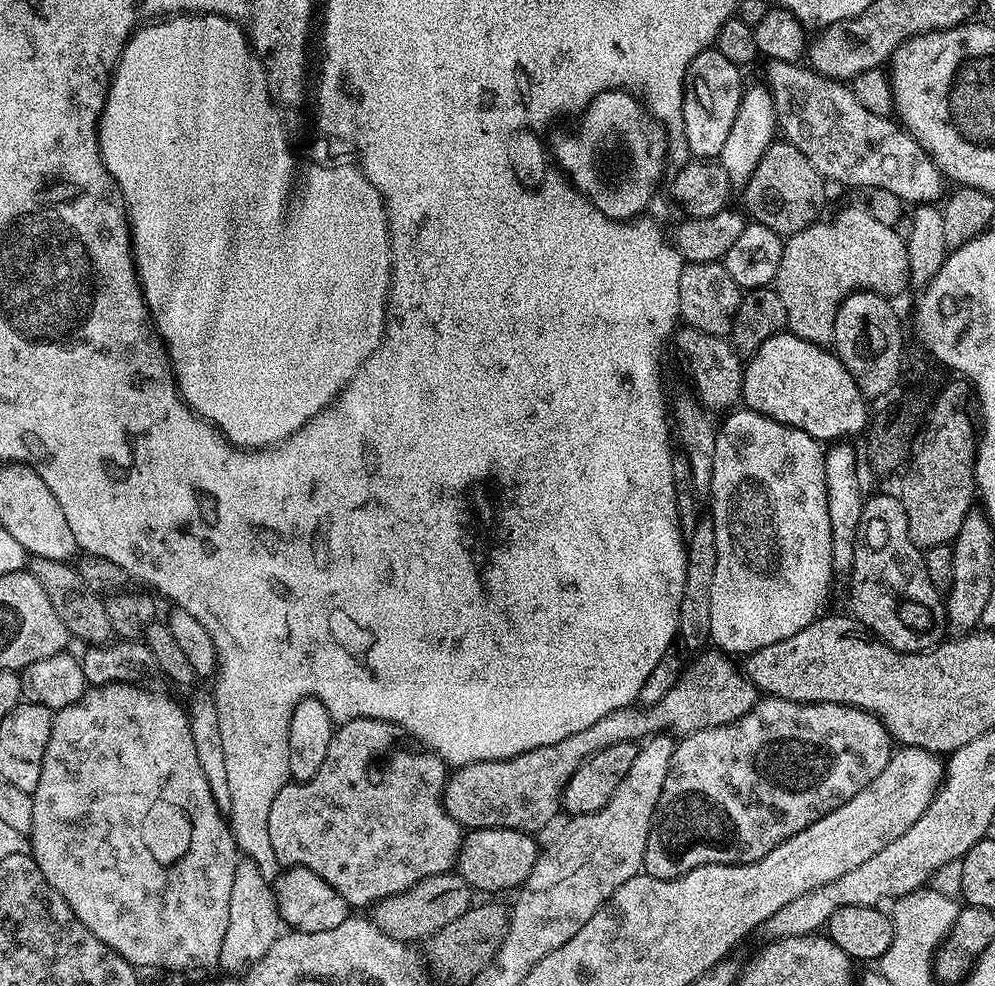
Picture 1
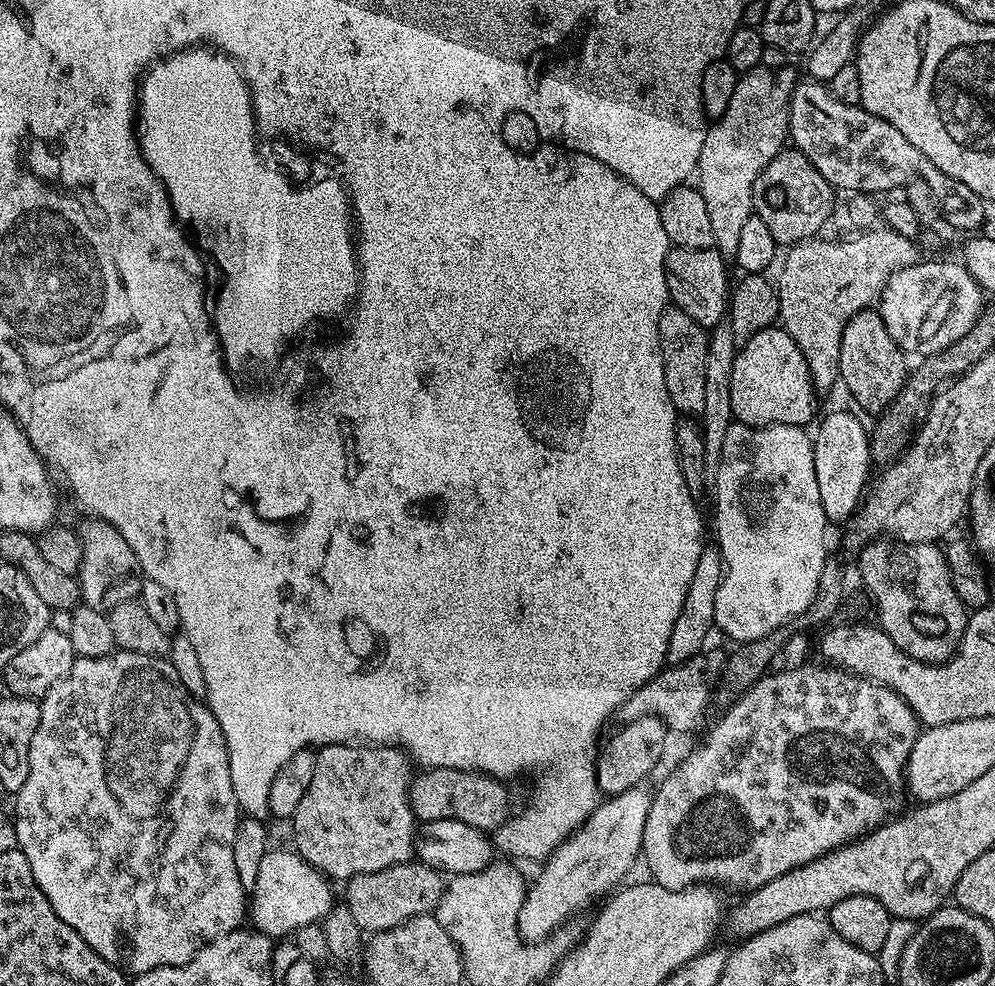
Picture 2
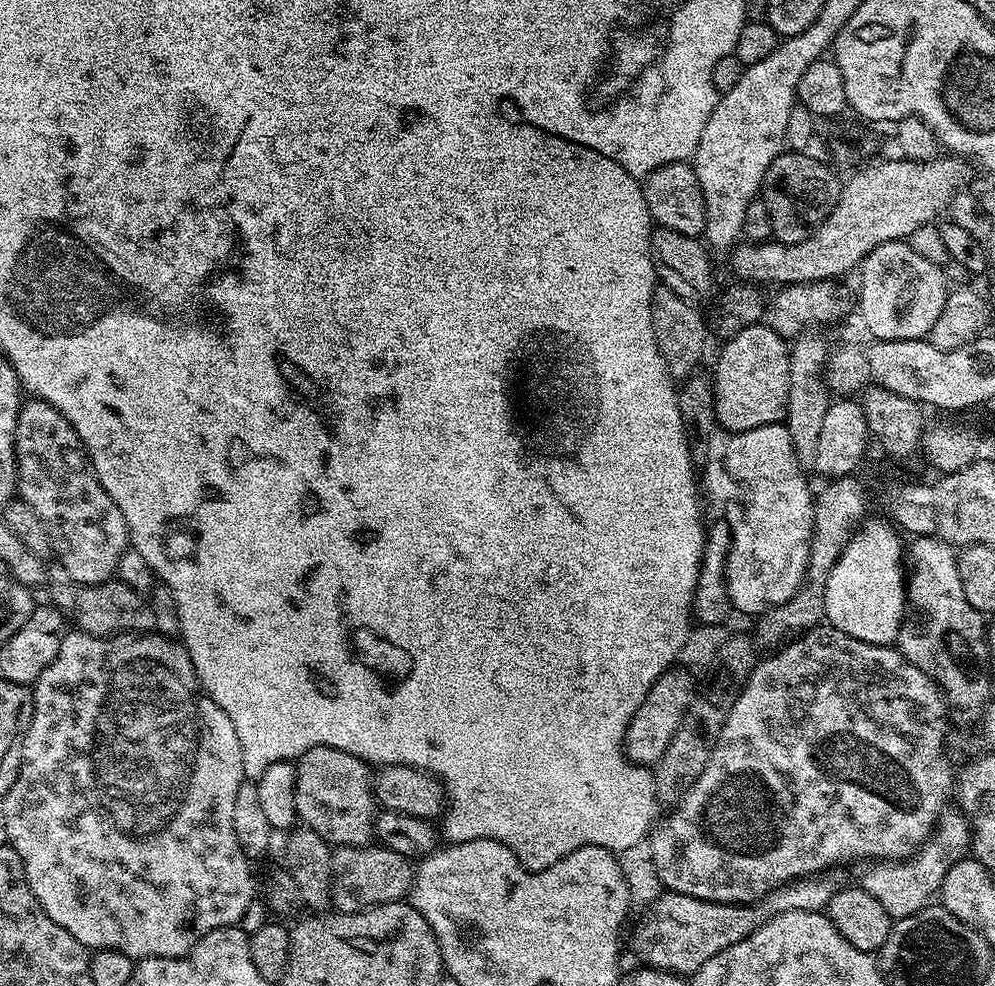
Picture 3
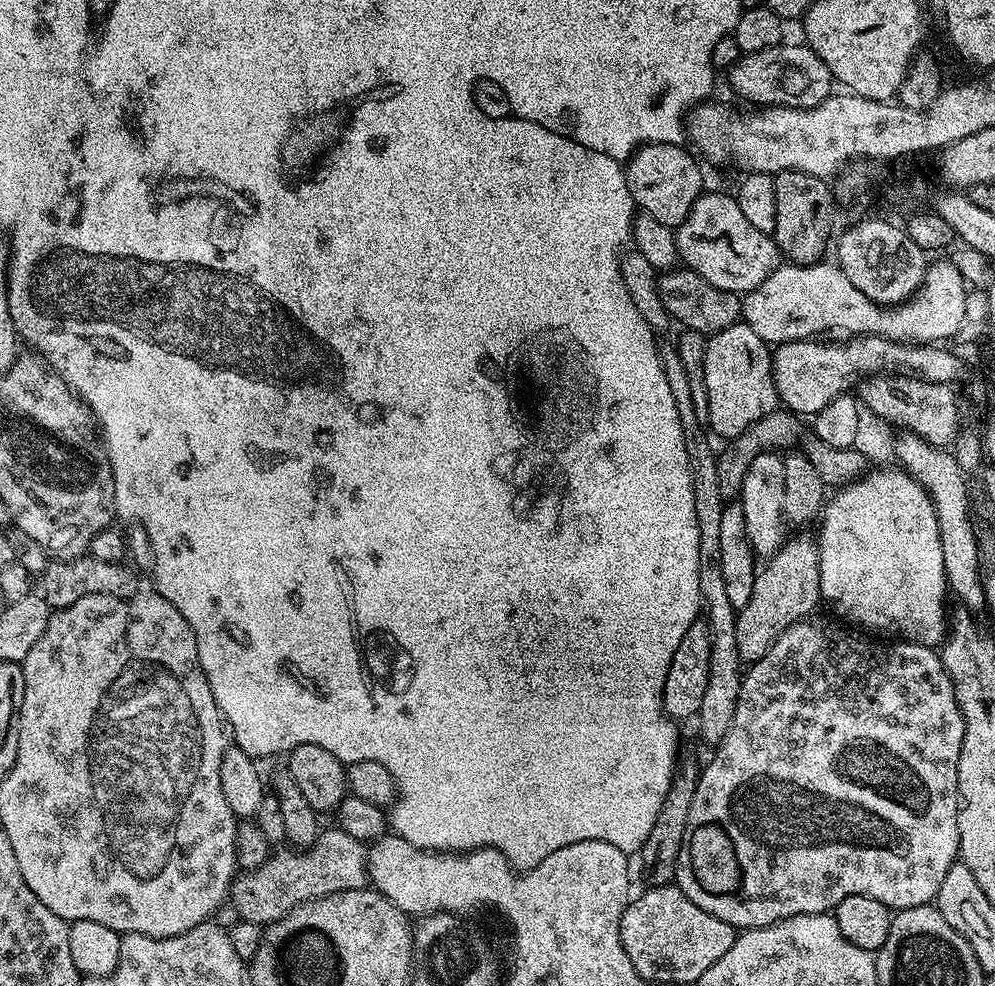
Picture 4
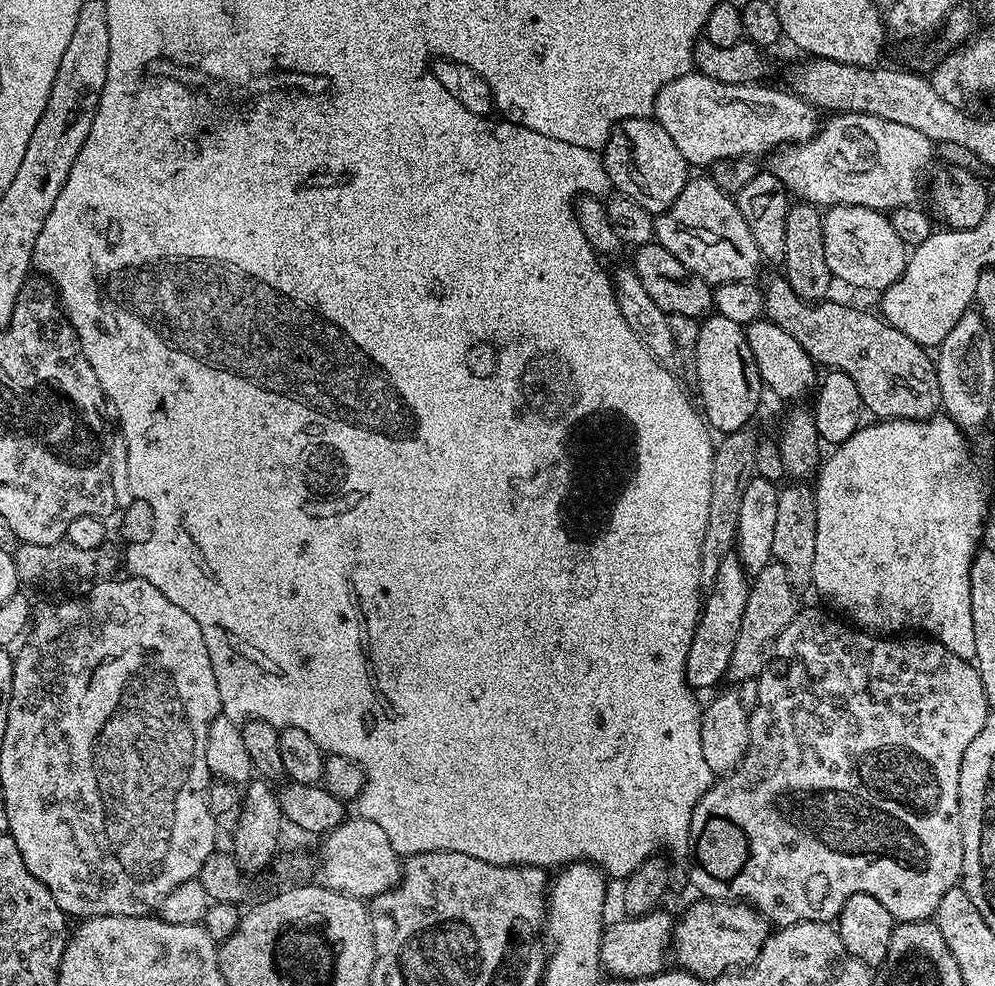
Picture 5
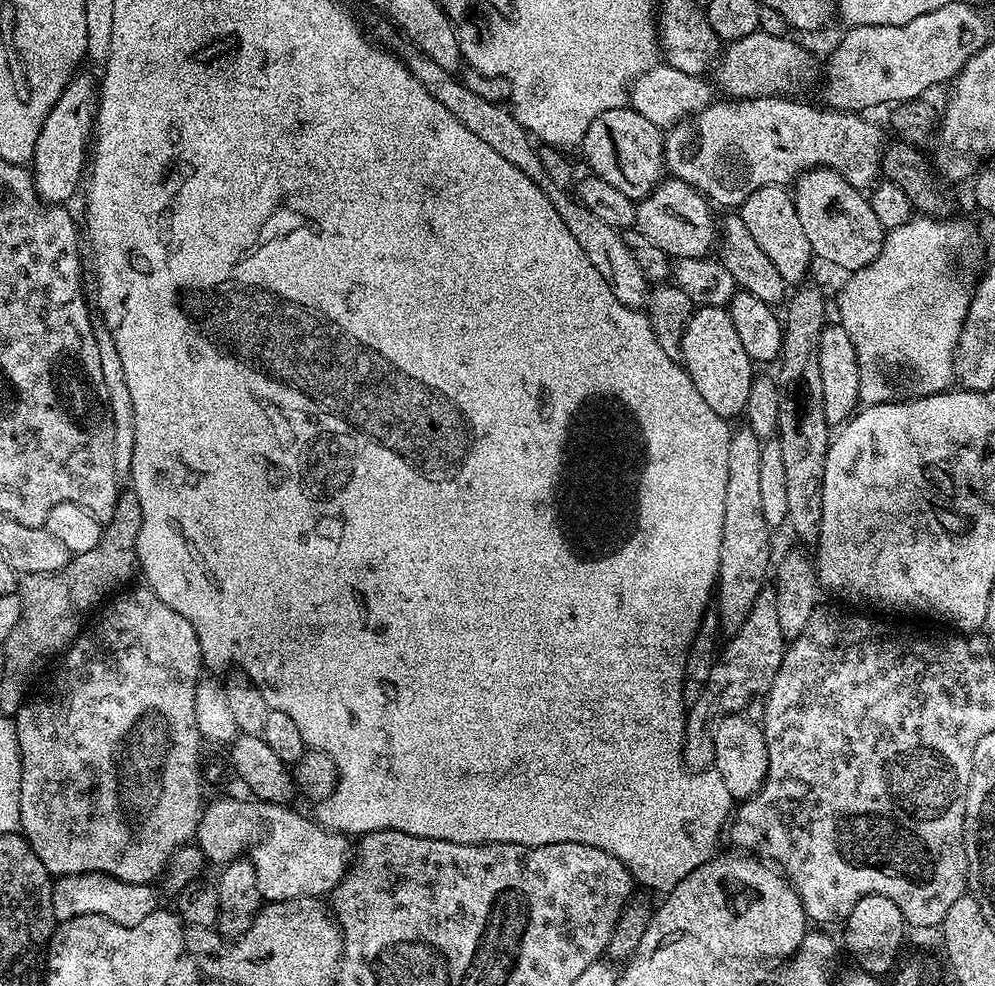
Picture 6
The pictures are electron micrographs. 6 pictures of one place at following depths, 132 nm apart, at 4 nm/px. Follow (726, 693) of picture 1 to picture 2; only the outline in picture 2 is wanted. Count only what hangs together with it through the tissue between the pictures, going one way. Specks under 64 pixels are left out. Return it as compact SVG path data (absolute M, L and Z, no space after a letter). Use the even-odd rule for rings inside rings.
M707 652L691 656L681 664L665 667L653 680L646 682L646 686L634 690L634 694L622 702L615 719L625 725L643 716L657 716L668 727L669 733L694 731L703 722L708 712L708 703L713 703L714 685L725 662L723 655ZM430 768L421 773L413 779L412 789L408 792L417 821L457 820L466 822L466 826L495 830L509 819L512 796L503 779L487 772L467 772L461 768Z

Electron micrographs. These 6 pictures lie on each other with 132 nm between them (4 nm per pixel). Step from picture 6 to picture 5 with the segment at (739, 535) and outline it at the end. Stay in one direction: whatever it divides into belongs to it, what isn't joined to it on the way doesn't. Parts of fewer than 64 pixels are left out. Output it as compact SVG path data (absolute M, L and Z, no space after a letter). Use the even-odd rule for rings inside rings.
M729 554L722 559L714 590L706 596L700 609L700 621L690 642L690 654L686 654L686 682L692 689L712 688L727 677L734 642L738 642L738 630L742 630L742 614L746 614L749 587L750 576L741 566L739 556Z

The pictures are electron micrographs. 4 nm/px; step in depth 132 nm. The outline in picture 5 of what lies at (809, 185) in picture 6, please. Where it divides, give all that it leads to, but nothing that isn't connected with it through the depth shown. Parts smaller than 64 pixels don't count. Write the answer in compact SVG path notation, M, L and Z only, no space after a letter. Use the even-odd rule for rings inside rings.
M833 204L823 213L823 217L822 234L826 248L826 266L830 266L833 277L839 283L841 280L852 288L869 288L873 294L879 294L885 288L889 288L908 267L909 253L906 251L906 245L902 242L902 238L898 238L898 234L894 234L894 226L885 213L862 206Z

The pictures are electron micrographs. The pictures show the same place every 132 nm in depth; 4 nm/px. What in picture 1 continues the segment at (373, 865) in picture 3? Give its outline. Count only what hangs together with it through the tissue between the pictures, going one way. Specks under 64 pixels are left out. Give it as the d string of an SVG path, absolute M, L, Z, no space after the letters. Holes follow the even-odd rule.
M455 871L443 872L437 876L428 876L420 884L388 900L371 905L370 918L390 938L405 942L427 941L435 932L440 932L444 926L450 926L468 909L473 907L474 890Z

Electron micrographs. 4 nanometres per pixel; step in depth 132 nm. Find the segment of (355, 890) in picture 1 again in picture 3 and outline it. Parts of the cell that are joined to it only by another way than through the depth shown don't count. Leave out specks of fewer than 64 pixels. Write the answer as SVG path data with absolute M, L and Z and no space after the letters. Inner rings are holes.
M314 746L295 761L296 814L303 827L314 830L327 844L363 848L374 840L374 811L377 807L374 772L367 760L330 746Z

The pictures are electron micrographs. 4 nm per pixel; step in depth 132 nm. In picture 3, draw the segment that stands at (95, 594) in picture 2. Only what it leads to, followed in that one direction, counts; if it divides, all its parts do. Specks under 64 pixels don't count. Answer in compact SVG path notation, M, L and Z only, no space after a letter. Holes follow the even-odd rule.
M28 398L21 403L20 413L16 419L16 490L19 499L25 500L42 518L42 522L52 535L52 550L55 559L66 568L70 578L77 586L101 584L116 576L118 558L130 547L128 523L118 510L118 506L106 494L102 482L98 482L92 471L92 461L84 451L84 443L72 429L68 420L54 406L45 400Z

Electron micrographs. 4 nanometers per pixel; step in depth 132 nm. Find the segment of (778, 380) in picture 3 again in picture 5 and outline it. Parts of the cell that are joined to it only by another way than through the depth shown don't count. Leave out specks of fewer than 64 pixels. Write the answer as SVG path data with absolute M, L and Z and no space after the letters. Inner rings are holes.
M719 314L701 319L696 365L700 395L698 404L709 429L717 433L720 431L720 434L747 429L752 424L752 415L760 408L760 395L765 395L766 389L760 381L758 362L754 362L754 354L750 354L750 342L746 342L744 328Z

